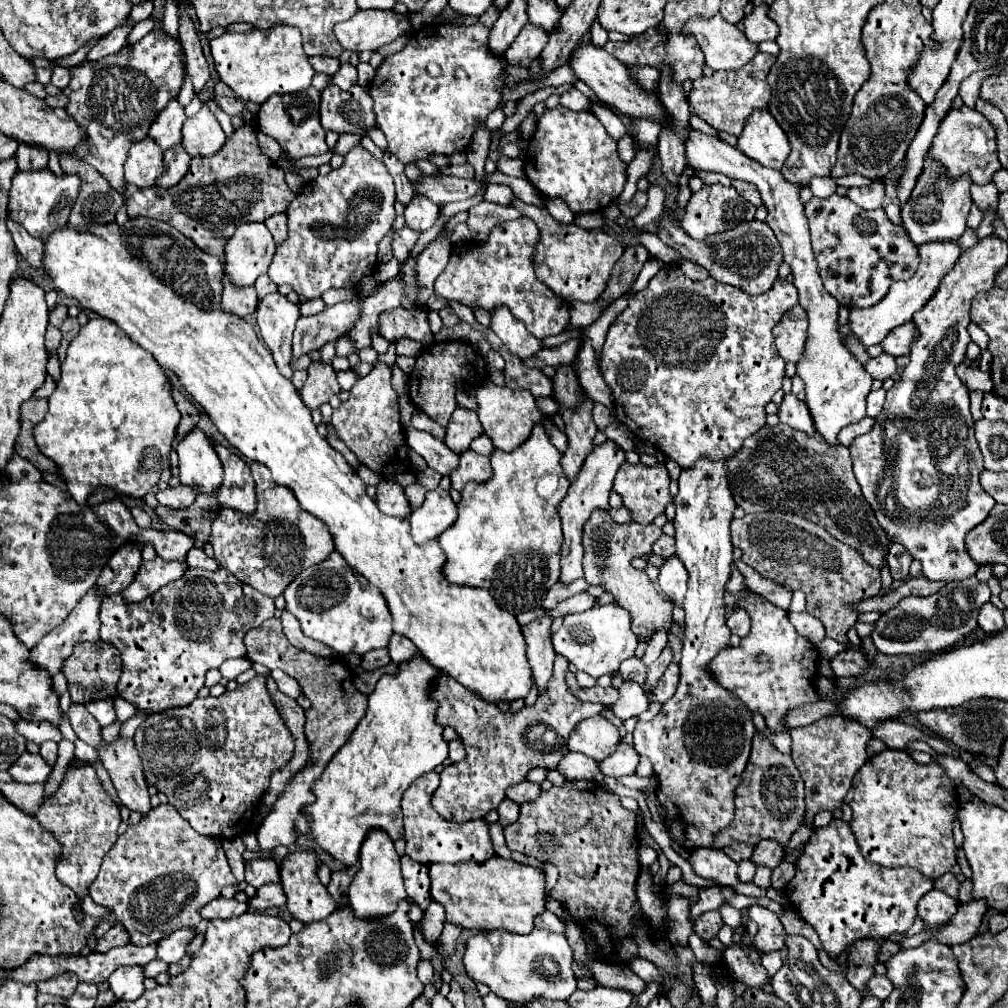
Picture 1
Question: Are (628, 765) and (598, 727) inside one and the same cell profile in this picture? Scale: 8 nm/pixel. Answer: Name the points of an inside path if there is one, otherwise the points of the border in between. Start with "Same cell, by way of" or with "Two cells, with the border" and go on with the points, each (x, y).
Two cells, with the border (598, 763), (600, 761), (606, 760), (609, 756), (612, 756), (612, 753), (616, 752), (616, 749), (619, 747), (619, 744), (622, 741)

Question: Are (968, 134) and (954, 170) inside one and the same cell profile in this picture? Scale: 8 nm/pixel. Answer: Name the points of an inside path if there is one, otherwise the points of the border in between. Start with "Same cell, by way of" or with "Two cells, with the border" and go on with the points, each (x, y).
Same cell, by way of (955, 160)

